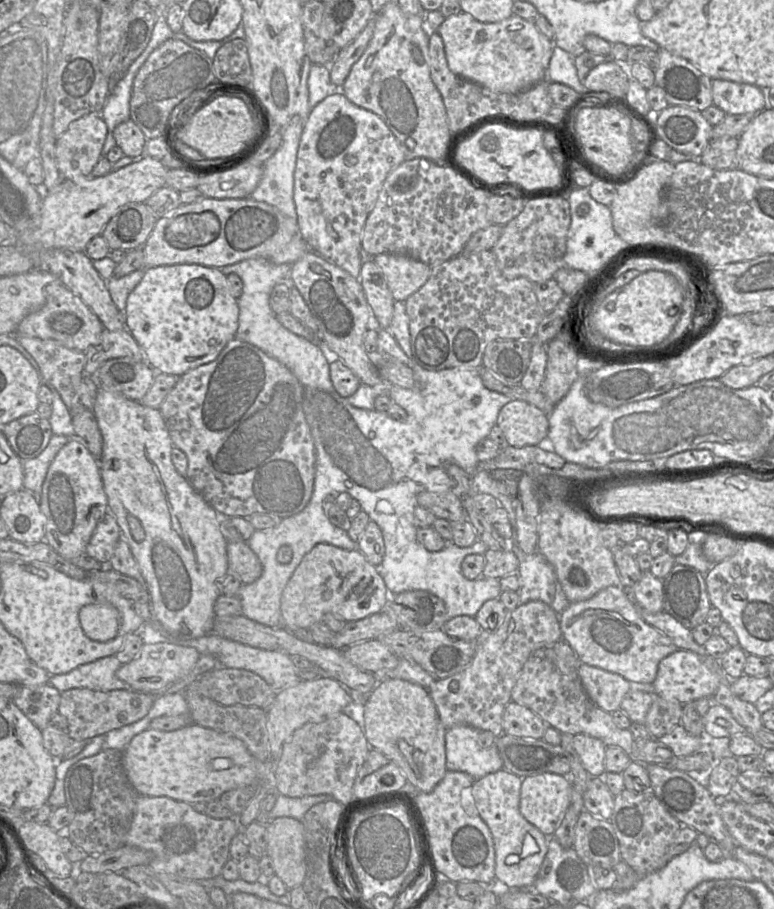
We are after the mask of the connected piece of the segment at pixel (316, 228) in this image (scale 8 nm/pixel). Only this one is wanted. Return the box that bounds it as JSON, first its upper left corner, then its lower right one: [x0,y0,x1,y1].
[293,93,404,279]

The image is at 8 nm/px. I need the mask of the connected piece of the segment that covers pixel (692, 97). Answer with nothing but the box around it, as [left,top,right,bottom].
[655,48,713,111]

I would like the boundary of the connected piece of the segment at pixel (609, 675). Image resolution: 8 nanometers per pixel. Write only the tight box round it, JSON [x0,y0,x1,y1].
[579,663,631,713]

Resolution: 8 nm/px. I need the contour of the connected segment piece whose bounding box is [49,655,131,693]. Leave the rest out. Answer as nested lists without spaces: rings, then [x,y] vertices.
[[[108,656],[81,665],[67,674],[50,676],[49,684],[60,693],[74,688],[95,691],[131,690],[130,686],[116,676],[122,664],[116,656]]]

